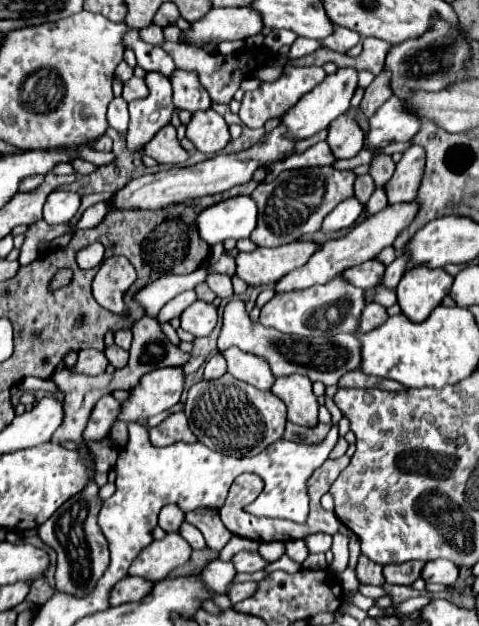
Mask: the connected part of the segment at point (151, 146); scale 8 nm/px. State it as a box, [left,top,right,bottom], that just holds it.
[143,124,189,166]

